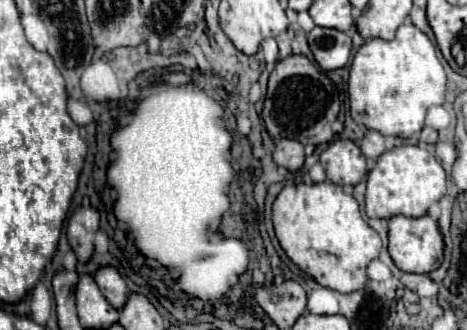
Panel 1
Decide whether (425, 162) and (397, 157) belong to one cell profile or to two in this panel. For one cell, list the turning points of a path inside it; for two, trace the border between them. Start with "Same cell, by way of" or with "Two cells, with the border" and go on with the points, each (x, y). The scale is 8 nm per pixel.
Same cell, by way of (411, 167)

